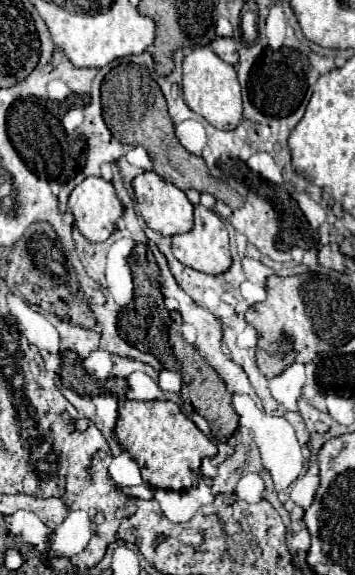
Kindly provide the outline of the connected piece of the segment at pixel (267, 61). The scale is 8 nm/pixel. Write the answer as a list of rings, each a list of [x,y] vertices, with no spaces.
[[[241,30],[233,34],[239,46],[241,62],[237,68],[241,90],[243,90],[243,120],[233,132],[221,134],[249,134],[251,148],[261,148],[273,158],[289,158],[287,138],[297,122],[303,118],[313,88],[307,82],[307,56],[299,50],[271,50],[271,54],[255,44],[247,44],[241,38]]]

